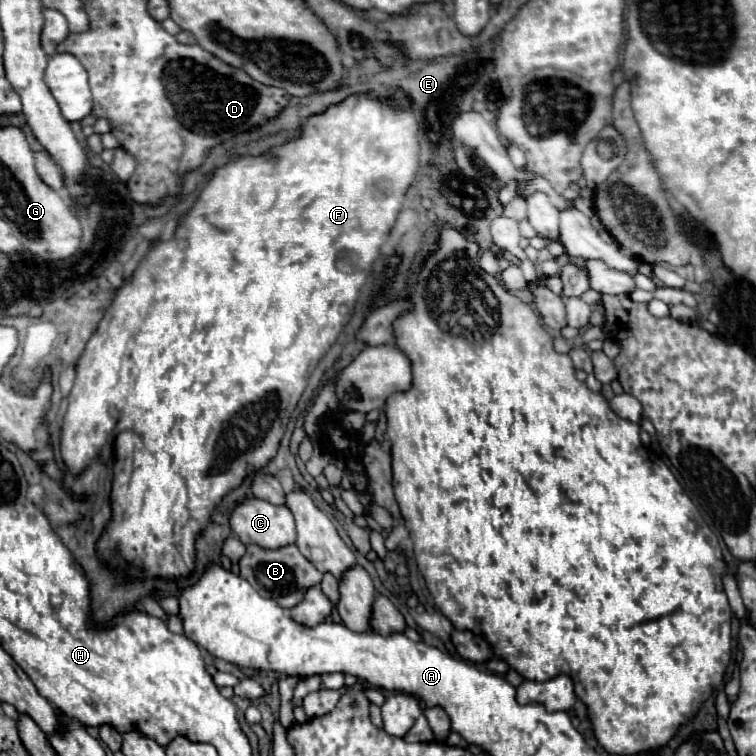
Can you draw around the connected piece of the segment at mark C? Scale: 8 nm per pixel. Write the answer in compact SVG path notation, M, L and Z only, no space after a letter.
M256 497L246 499L234 509L230 517L230 527L244 545L280 549L296 543L294 517L288 507L276 507Z

